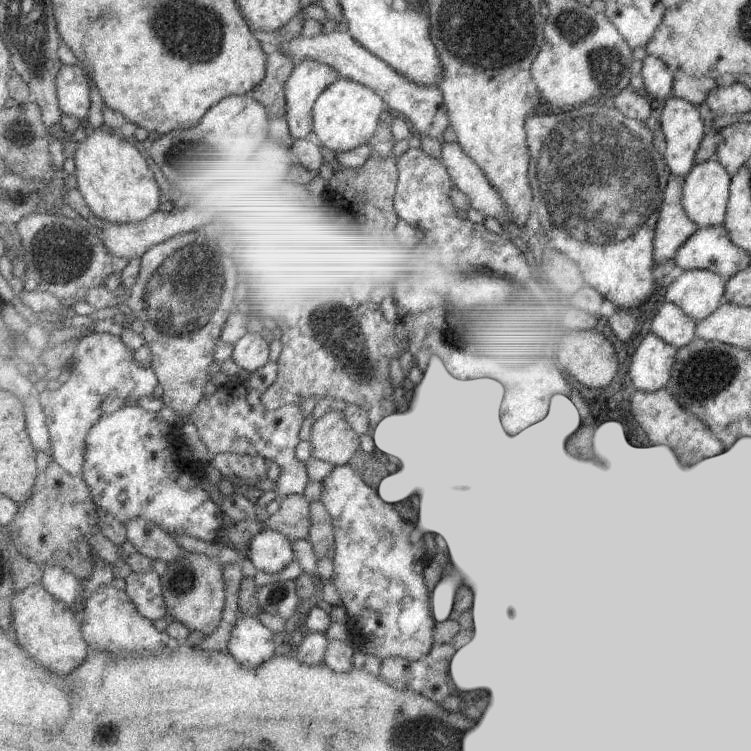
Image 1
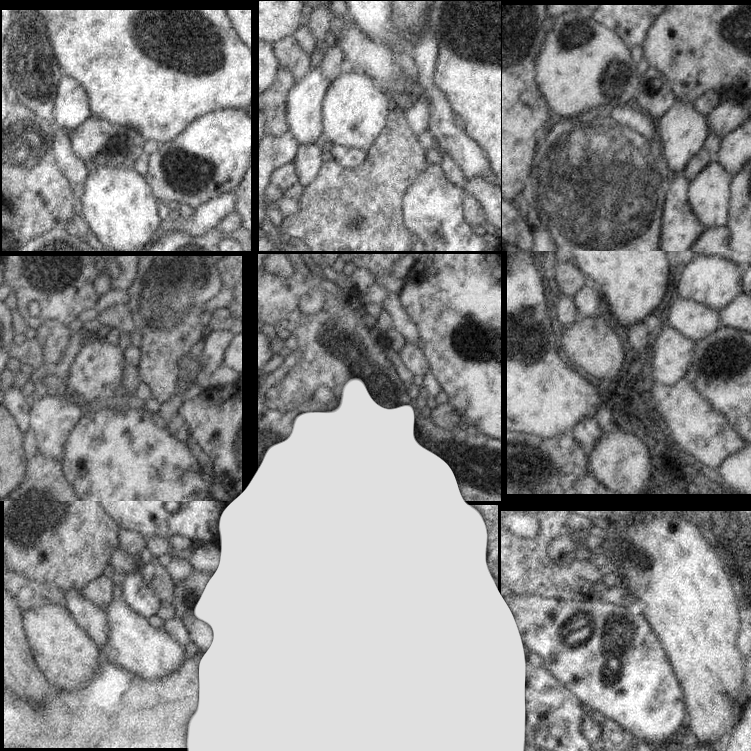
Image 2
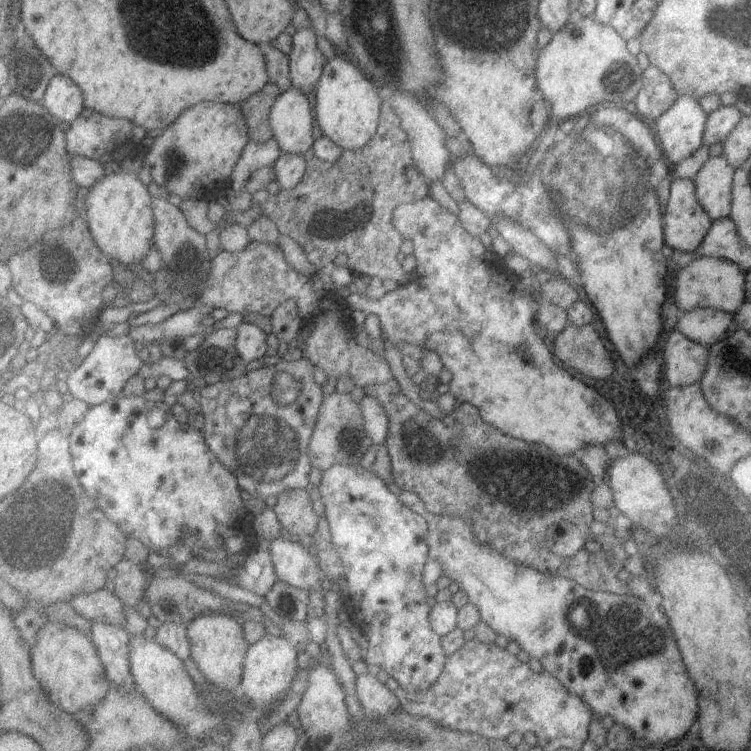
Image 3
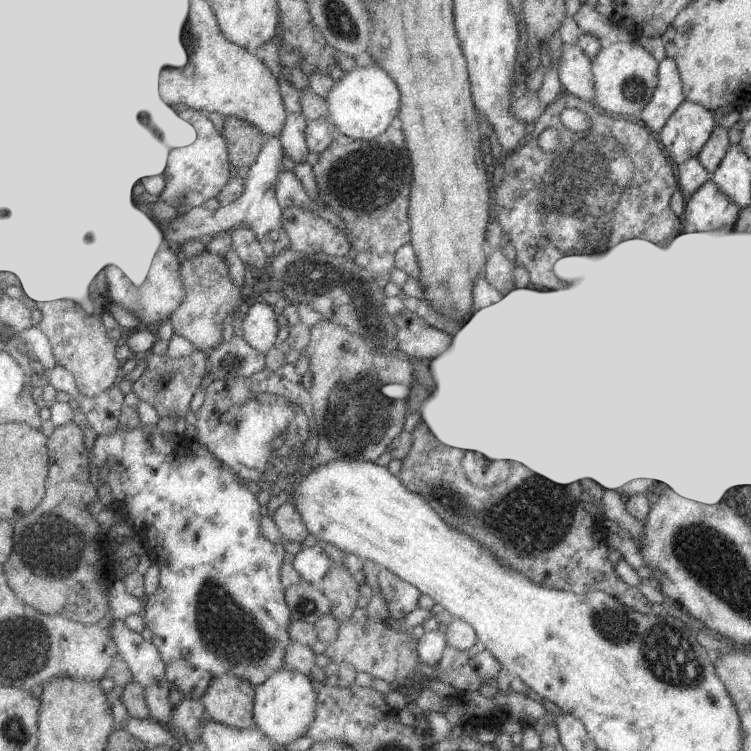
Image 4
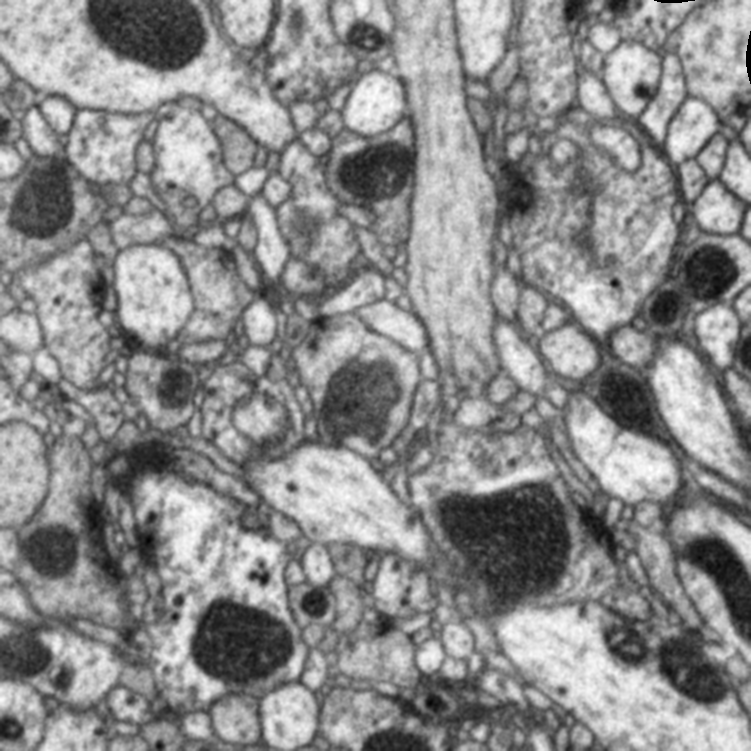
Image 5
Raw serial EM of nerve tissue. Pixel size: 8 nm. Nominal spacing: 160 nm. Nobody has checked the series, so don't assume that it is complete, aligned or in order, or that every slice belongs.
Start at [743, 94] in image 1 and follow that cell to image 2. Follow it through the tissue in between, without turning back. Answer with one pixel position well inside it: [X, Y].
[726, 117]

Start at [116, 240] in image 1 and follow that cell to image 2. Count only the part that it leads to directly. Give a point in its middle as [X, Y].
[208, 216]

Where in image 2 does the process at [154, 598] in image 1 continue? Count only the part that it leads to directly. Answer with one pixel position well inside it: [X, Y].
[137, 592]

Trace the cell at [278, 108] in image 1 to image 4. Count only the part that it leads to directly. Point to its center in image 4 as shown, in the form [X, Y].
[246, 141]

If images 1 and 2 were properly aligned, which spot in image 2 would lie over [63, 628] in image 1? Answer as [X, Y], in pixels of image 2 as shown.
[67, 625]

